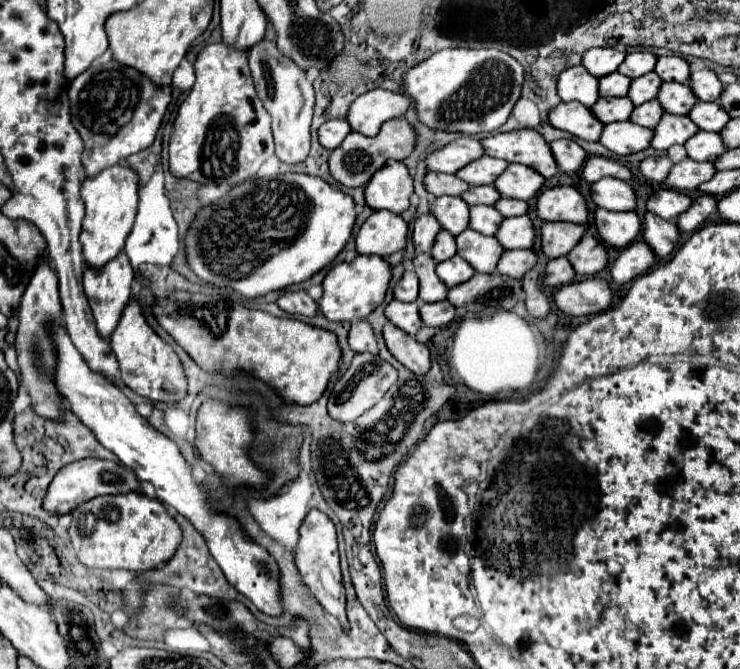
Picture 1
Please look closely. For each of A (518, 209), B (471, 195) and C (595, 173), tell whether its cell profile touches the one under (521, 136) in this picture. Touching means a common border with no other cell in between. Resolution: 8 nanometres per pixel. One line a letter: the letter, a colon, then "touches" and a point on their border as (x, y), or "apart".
A: apart
B: apart
C: apart

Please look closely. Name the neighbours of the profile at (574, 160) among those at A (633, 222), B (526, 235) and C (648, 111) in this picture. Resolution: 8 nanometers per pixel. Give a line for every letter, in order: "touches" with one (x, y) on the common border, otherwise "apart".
A: apart
B: apart
C: apart

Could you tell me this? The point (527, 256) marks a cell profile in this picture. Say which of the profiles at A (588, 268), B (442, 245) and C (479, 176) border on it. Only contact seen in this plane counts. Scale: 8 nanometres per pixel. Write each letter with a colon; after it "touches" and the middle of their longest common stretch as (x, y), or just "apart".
A: apart
B: apart
C: apart

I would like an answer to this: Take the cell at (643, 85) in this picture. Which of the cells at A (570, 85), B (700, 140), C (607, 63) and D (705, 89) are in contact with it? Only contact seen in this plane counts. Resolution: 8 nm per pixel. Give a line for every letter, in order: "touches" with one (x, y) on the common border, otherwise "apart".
A: apart
B: apart
C: apart
D: apart

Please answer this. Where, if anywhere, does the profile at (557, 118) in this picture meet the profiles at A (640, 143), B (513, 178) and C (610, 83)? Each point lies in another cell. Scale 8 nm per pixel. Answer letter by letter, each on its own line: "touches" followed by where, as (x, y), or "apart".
A: touches (602, 133)
B: apart
C: apart

